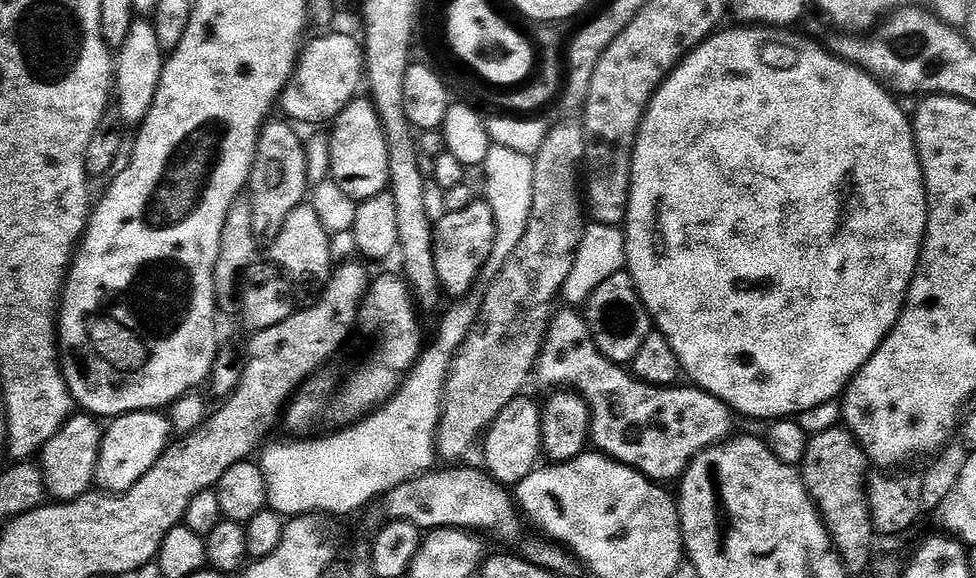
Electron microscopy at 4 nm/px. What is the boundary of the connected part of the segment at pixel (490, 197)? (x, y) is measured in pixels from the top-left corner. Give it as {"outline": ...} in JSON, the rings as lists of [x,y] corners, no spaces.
{"outline":[[[489,145],[482,171],[487,178],[485,201],[494,210],[495,244],[485,264],[485,273],[493,276],[511,256],[518,242],[524,236],[534,198],[534,158],[518,153],[509,145]]]}

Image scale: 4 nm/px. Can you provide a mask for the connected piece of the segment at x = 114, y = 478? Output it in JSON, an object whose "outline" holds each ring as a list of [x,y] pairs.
{"outline":[[[159,411],[126,412],[117,417],[109,428],[107,425],[103,429],[100,457],[94,462],[95,487],[109,494],[129,492],[156,465],[174,436],[171,419]]]}

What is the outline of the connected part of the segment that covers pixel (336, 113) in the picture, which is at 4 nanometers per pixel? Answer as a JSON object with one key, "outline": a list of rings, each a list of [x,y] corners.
{"outline":[[[330,32],[316,37],[309,45],[303,47],[299,58],[297,59],[297,68],[293,73],[290,83],[280,92],[278,108],[289,121],[299,124],[308,124],[316,126],[318,124],[329,125],[340,116],[342,110],[353,100],[357,99],[367,85],[366,71],[366,53],[363,48],[363,43],[348,34],[334,34]]]}

